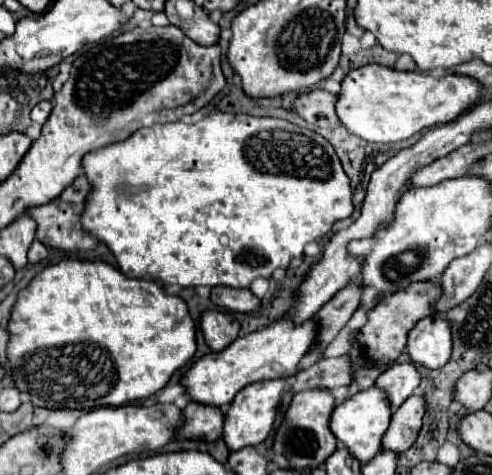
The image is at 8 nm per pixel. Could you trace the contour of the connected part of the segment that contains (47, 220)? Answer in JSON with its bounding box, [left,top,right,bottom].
[28,174,98,252]

